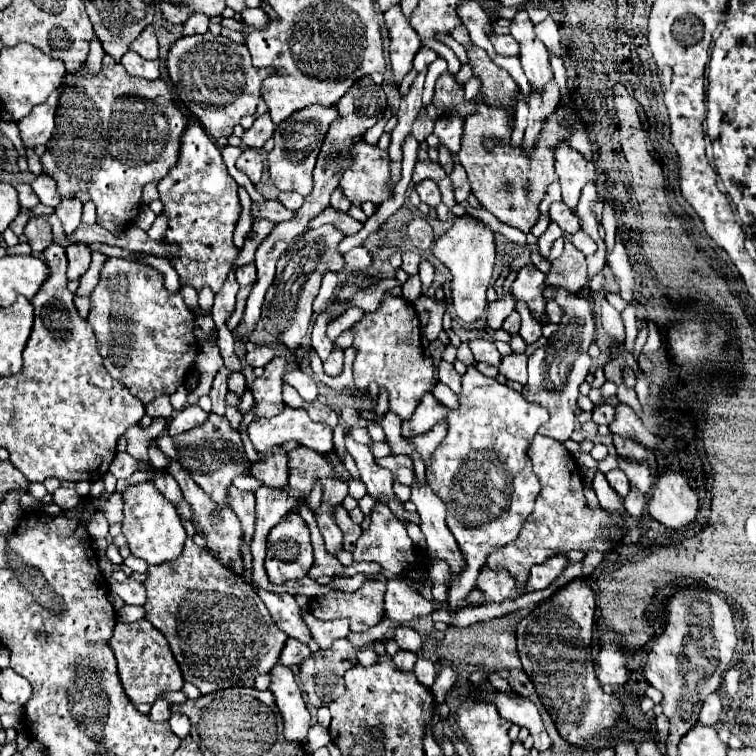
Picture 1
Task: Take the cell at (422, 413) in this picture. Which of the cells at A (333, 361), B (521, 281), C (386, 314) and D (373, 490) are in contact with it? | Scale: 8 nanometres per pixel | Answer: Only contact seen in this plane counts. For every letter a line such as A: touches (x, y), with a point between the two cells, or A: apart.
A: apart
B: apart
C: touches (416, 407)
D: apart

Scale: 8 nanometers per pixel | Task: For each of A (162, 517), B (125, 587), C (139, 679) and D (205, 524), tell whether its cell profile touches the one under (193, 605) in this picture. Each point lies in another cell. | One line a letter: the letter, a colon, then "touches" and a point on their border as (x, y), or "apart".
A: touches (172, 559)
B: touches (145, 592)
C: touches (168, 645)
D: touches (231, 568)

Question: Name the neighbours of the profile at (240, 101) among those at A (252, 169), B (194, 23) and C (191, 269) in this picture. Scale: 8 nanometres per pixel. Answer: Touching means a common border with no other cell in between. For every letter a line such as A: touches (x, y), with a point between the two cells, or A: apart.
A: apart
B: touches (195, 33)
C: touches (202, 126)

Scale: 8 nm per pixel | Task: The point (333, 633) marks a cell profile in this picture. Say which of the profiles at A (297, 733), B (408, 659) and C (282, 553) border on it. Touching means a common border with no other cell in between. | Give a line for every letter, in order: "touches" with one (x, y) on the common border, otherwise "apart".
A: apart
B: apart
C: apart

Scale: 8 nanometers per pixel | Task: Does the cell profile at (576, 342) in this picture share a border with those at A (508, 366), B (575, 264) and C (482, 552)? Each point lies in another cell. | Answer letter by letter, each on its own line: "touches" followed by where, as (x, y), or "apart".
A: touches (527, 371)
B: touches (569, 291)
C: touches (538, 405)

